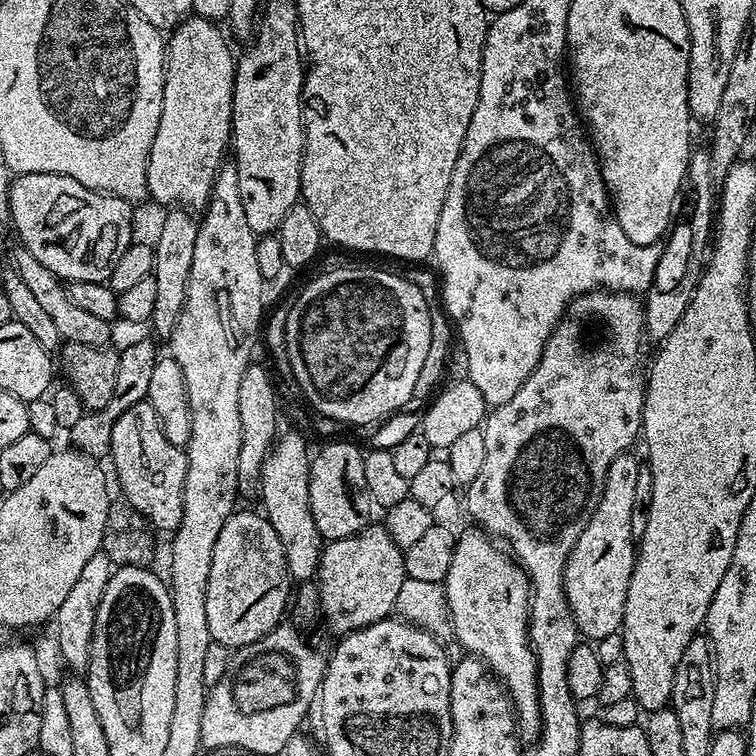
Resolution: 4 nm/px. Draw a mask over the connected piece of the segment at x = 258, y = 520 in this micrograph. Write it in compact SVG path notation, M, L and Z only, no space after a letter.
M237 510L233 512L230 518L226 518L226 526L222 526L222 531L218 534L218 542L214 542L214 558L210 558L210 582L206 582L206 619L208 619L210 625L210 634L213 641L224 645L229 650L244 648L247 644L253 644L261 640L267 632L271 632L277 624L285 619L284 607L287 606L288 602L290 604L290 590L288 594L290 577L286 554L282 550L282 542L278 542L278 534L274 534L274 526L270 526L267 516L261 514L259 511L256 512Z

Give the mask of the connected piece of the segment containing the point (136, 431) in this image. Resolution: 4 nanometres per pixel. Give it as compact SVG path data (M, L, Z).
M140 398L137 404L132 404L121 416L112 421L112 451L110 461L116 467L116 480L124 491L123 499L134 510L138 510L152 525L157 533L171 534L182 522L184 513L184 487L188 470L188 453L184 448L174 446L162 434L162 422L158 422L158 414L154 414L154 406L146 398Z

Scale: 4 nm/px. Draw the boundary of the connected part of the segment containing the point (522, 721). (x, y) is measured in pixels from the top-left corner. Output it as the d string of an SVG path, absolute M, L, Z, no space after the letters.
M471 527L457 535L454 559L443 582L452 619L450 632L456 635L465 653L483 660L504 685L516 713L519 739L535 742L540 739L540 691L536 655L528 641L532 585L524 569L489 533L479 527Z

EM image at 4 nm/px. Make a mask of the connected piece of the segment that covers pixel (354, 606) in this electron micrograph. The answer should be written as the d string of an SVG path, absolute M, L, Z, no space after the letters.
M369 523L356 536L325 543L318 573L319 607L328 615L336 634L365 628L393 615L398 590L402 590L405 578L402 549L390 538L387 527Z

